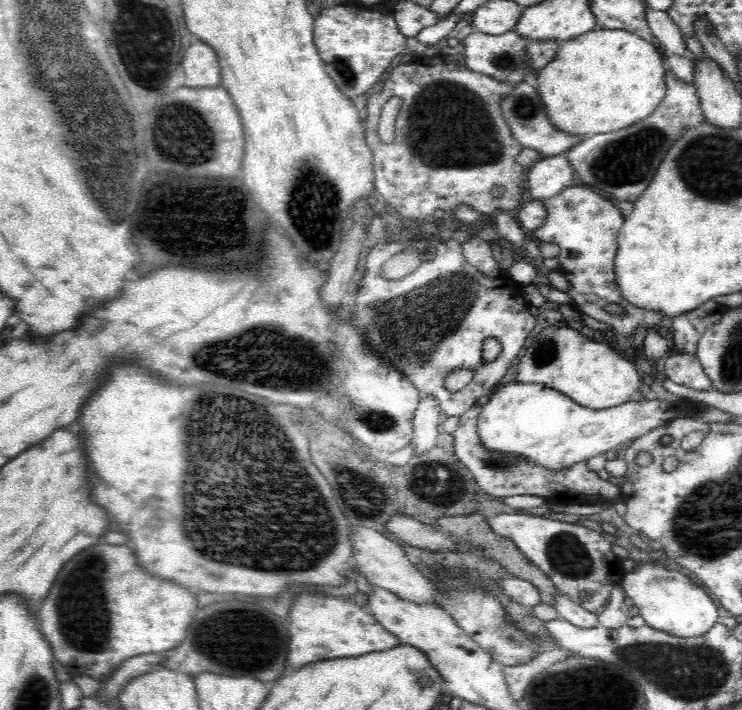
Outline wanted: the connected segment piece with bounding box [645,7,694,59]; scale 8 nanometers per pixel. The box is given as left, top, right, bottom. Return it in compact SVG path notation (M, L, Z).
M648 7L645 10L646 23L653 34L653 37L661 44L661 48L665 50L666 57L683 56L694 59L694 55L690 50L686 49L686 45L682 38L682 31L670 19L667 11L655 11Z

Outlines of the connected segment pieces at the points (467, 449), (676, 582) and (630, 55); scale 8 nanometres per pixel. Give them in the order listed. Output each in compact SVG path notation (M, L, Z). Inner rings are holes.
M476 401L468 412L465 412L460 418L456 430L453 432L455 439L455 455L460 459L460 462L473 474L477 485L490 496L504 499L508 496L540 496L546 500L548 504L554 505L580 505L590 504L597 505L606 500L615 500L619 497L621 487L609 483L607 480L600 478L596 471L592 471L586 461L577 462L575 465L567 466L559 469L548 469L534 461L528 461L520 455L512 455L512 453L500 453L500 451L490 451L482 445L480 435L478 435L478 418L483 405Z
M642 561L633 571L626 572L620 585L626 596L632 598L633 604L638 608L639 615L645 620L645 624L656 630L676 636L695 637L707 633L720 618L716 602L710 598L704 587L697 586L686 574L670 570L658 562Z
M596 28L580 36L558 41L558 52L544 68L537 72L538 97L543 104L543 112L548 115L552 125L566 133L577 135L594 135L630 126L648 118L664 100L667 86L664 82L666 68L662 55L656 45L645 41L640 36L622 29Z

